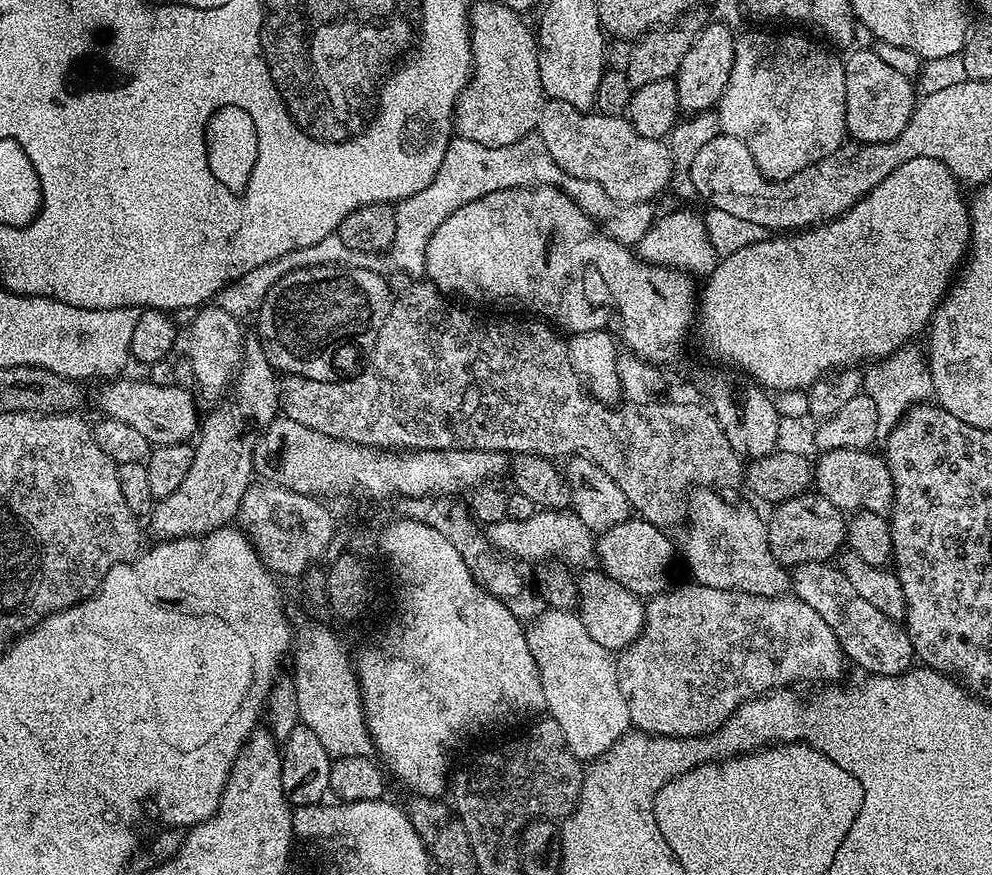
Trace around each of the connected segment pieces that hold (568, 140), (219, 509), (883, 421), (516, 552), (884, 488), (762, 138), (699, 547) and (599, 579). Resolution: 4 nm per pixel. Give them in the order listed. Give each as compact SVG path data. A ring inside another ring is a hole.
M545 98L535 131L542 138L551 160L562 171L572 177L597 181L616 203L647 203L671 185L675 167L669 145L639 135L627 117L578 110L567 102Z
M245 335L243 339L244 351L230 385L230 395L213 416L203 417L192 450L194 462L190 462L186 482L182 482L174 494L159 497L153 503L152 515L147 517L147 531L149 528L157 541L205 536L207 532L229 527L240 515L242 498L253 483L258 437L280 412L280 380L266 358L259 335Z
M909 342L897 348L891 356L869 363L862 372L862 392L874 401L878 409L878 437L886 438L892 433L898 421L904 417L915 404L931 401L935 397L934 378L928 369L928 357L916 349L915 343Z
M537 510L536 513L525 521L514 521L505 519L491 525L490 543L497 553L503 554L508 558L520 560L540 560L536 562L548 562L551 556L557 556L559 563L564 566L573 566L572 564L584 564L588 559L594 556L594 534L578 518L576 513L571 510Z
M863 448L820 452L814 460L814 488L834 506L848 514L887 513L892 507L892 475L883 455Z
M748 32L745 36L735 37L734 66L714 113L723 135L742 138L742 142L750 146L756 169L766 180L790 178L798 174L798 170L814 166L814 162L826 158L826 154L834 154L834 150L838 150L846 142L848 127L844 61L823 43L812 40L807 40L804 36L779 36L776 32Z
M697 489L686 504L686 534L680 542L680 556L684 558L692 576L700 585L714 589L726 589L733 592L750 593L751 596L785 595L791 587L791 575L773 558L769 546L767 521L748 506L733 506L723 493L715 489Z
M601 570L579 573L576 590L580 595L578 615L582 626L586 626L586 634L598 642L607 652L619 654L630 647L640 636L644 628L645 601L631 593L625 586L619 585L614 579Z

